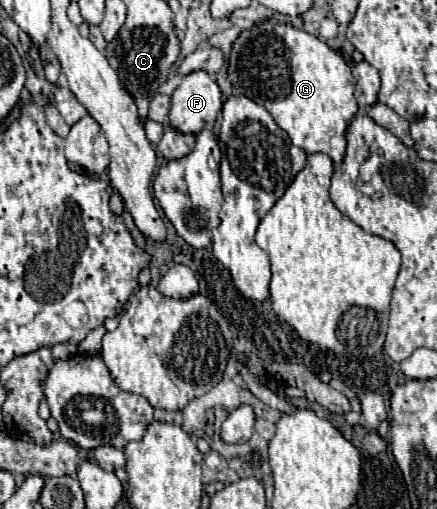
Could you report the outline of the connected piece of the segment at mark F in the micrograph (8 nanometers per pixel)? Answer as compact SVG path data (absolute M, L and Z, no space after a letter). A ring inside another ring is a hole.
M207 71L185 75L171 97L169 123L183 133L199 133L217 123L223 109L221 89Z

